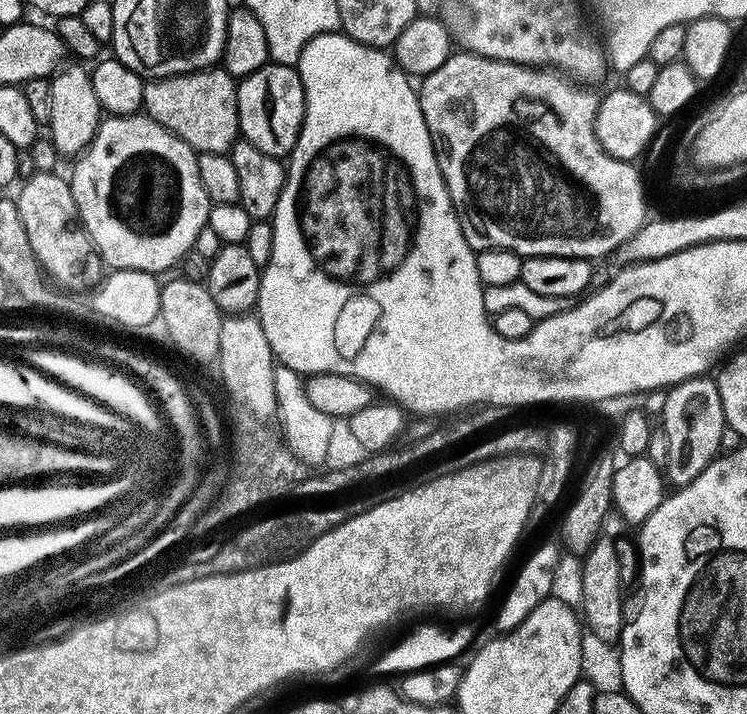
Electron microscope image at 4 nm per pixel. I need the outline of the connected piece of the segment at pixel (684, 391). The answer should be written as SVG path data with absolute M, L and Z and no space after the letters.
M693 378L671 385L663 396L662 425L669 442L669 457L666 458L662 472L669 485L684 488L694 482L694 478L698 478L698 474L702 474L702 470L706 470L706 466L721 451L720 443L724 440L724 432L726 433L722 398L718 398L716 385L708 378Z

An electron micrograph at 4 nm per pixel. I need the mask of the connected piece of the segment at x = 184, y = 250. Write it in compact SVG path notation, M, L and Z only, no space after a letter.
M146 114L108 116L101 119L94 138L88 143L87 148L79 153L78 159L75 161L77 164L72 168L70 183L72 186L72 200L76 204L76 215L84 231L92 239L92 245L100 253L100 257L104 259L104 263L109 269L129 268L130 270L161 274L160 272L174 267L184 255L189 255L193 251L198 232L208 223L208 211L210 209L210 201L206 190L202 190L202 178L198 178L197 155L197 152L189 144L182 142L182 138L178 138L170 130L166 130L158 122L154 122L154 118L150 118Z

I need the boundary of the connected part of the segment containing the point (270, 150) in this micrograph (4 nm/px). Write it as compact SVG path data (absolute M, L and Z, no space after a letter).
M291 64L264 65L254 74L239 81L238 118L240 136L270 156L287 157L296 145L300 127L304 125L304 87L299 71Z

